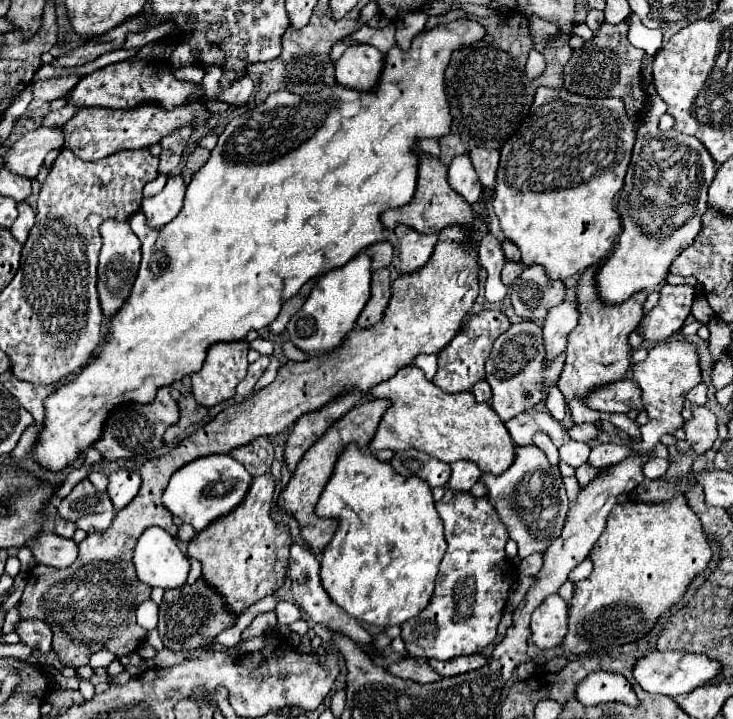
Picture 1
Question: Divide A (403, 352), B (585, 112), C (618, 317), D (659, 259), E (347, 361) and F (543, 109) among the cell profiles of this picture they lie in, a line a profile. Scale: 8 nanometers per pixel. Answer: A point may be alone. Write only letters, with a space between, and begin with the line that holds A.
A E
B F
C
D

